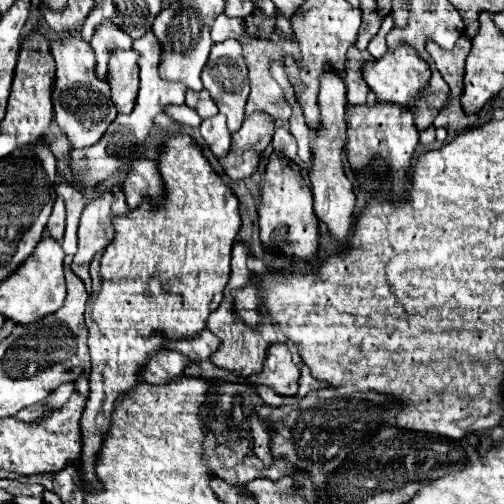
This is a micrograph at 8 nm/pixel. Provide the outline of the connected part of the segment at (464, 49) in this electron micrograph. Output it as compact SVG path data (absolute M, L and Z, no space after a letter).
M461 36L457 44L451 50L441 48L433 40L427 42L427 52L431 54L439 74L451 88L451 96L459 96L463 92L463 76L465 76L465 58L471 50L471 40L467 36Z

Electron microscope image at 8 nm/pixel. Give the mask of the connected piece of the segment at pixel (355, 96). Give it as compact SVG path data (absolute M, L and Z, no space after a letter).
M347 69L344 82L347 89L347 102L352 105L365 104L370 89L362 78L362 72Z

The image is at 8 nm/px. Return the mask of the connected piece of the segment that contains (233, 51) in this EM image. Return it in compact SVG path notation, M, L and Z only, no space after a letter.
M225 40L221 44L213 44L209 62L205 66L205 72L201 72L201 80L205 90L211 94L213 102L217 104L219 112L227 116L227 126L231 132L237 132L245 118L245 102L249 96L249 78L247 78L247 66L243 60L241 44L237 40Z

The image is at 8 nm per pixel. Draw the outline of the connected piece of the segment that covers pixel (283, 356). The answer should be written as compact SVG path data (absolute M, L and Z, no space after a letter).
M273 344L267 352L267 360L261 374L249 378L253 386L269 386L279 396L297 396L299 368L293 364L287 344Z

